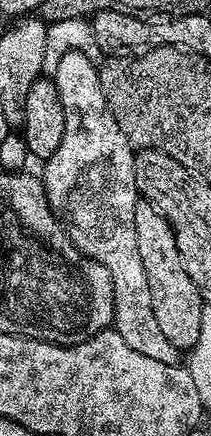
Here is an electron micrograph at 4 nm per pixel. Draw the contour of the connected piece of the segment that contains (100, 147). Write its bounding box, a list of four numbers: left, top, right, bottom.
[41,50,181,365]

